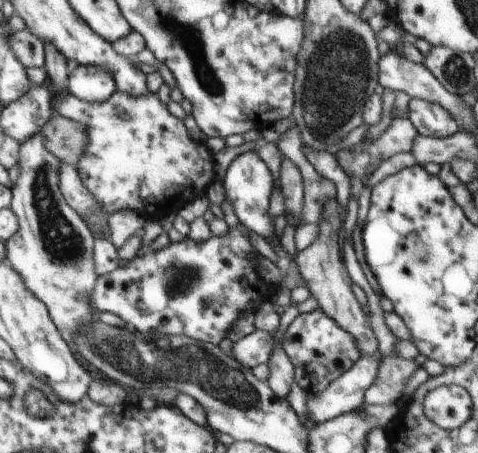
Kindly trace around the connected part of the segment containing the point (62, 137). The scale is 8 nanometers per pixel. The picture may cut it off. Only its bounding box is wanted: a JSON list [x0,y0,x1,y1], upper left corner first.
[42,115,89,165]

